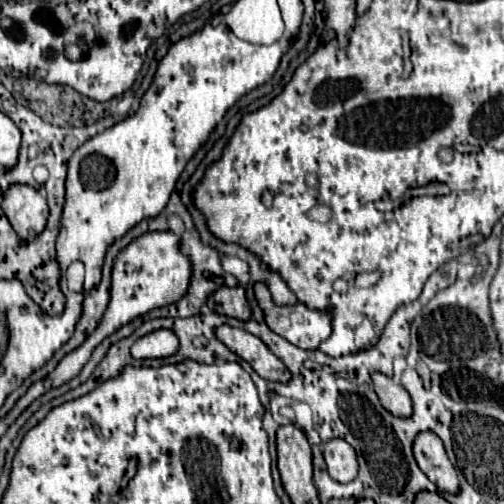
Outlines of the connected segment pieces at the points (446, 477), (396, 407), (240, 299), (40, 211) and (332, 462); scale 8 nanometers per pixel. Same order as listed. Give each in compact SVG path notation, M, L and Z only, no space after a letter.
M421 432L413 444L413 454L419 468L429 476L429 480L447 494L459 492L459 478L453 464L447 458L447 452L441 444L441 438L433 432Z
M373 374L373 386L375 386L375 392L377 392L383 408L389 410L393 416L409 418L413 414L411 396L393 378L383 376L383 374Z
M221 286L207 302L209 308L213 308L219 314L237 318L237 320L249 320L251 318L251 308L245 296L245 290L241 286L235 288L227 288Z
M15 184L5 192L3 210L21 240L29 242L43 232L49 218L45 196L39 190L21 184Z
M343 438L329 440L323 448L323 456L325 456L327 468L329 468L329 476L333 480L351 482L357 476L357 472L359 472L357 454Z

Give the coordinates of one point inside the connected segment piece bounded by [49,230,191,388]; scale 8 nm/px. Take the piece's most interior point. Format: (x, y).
(152, 271)

